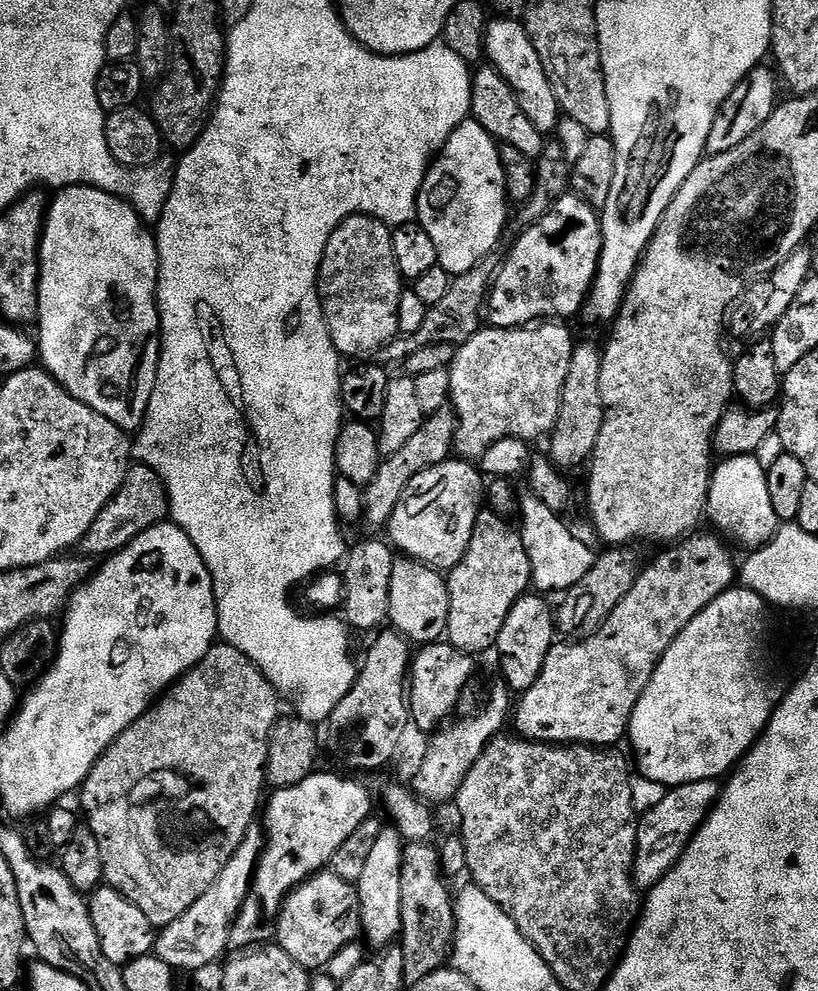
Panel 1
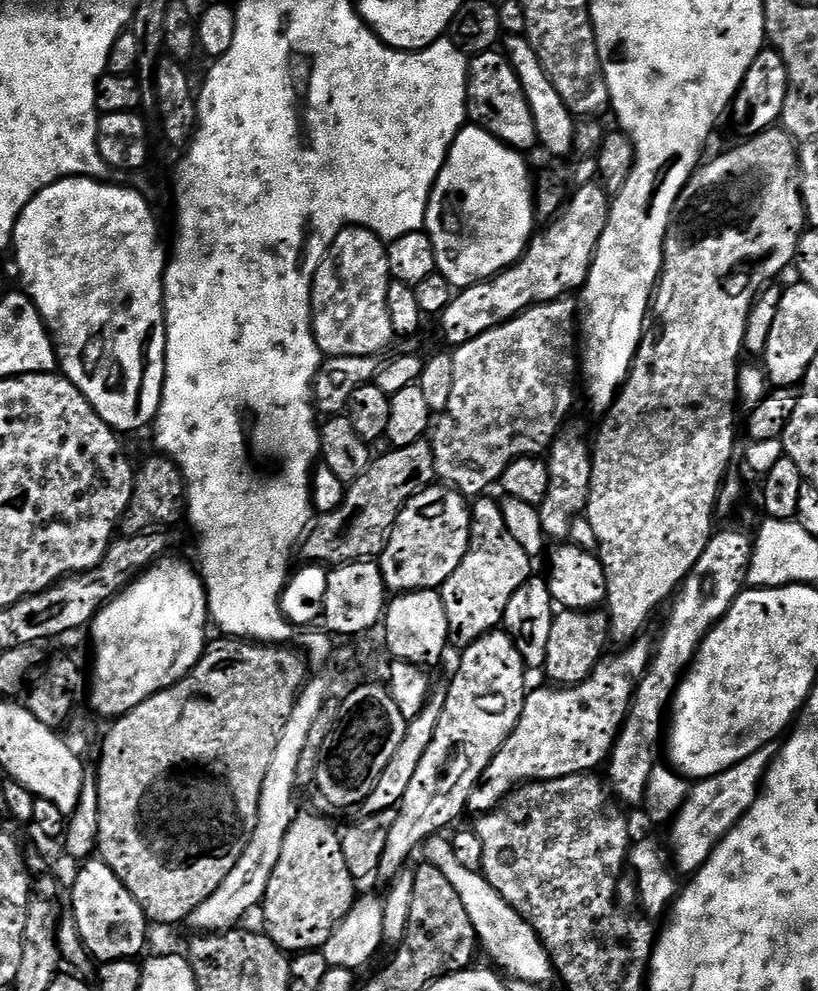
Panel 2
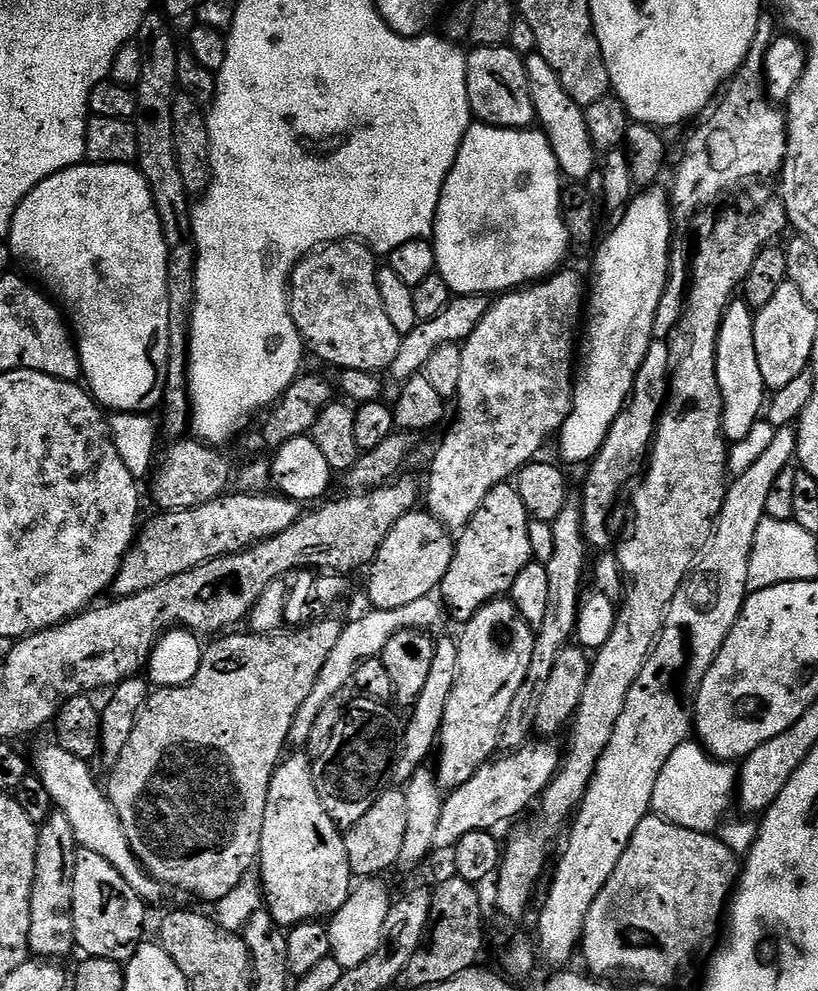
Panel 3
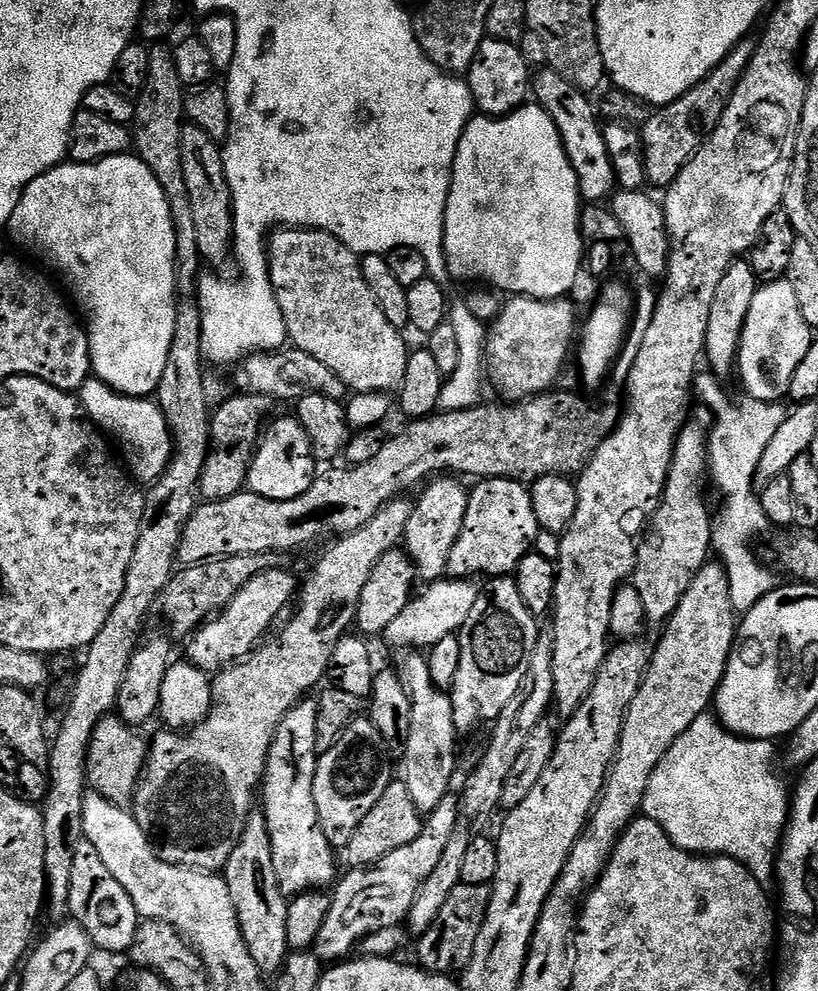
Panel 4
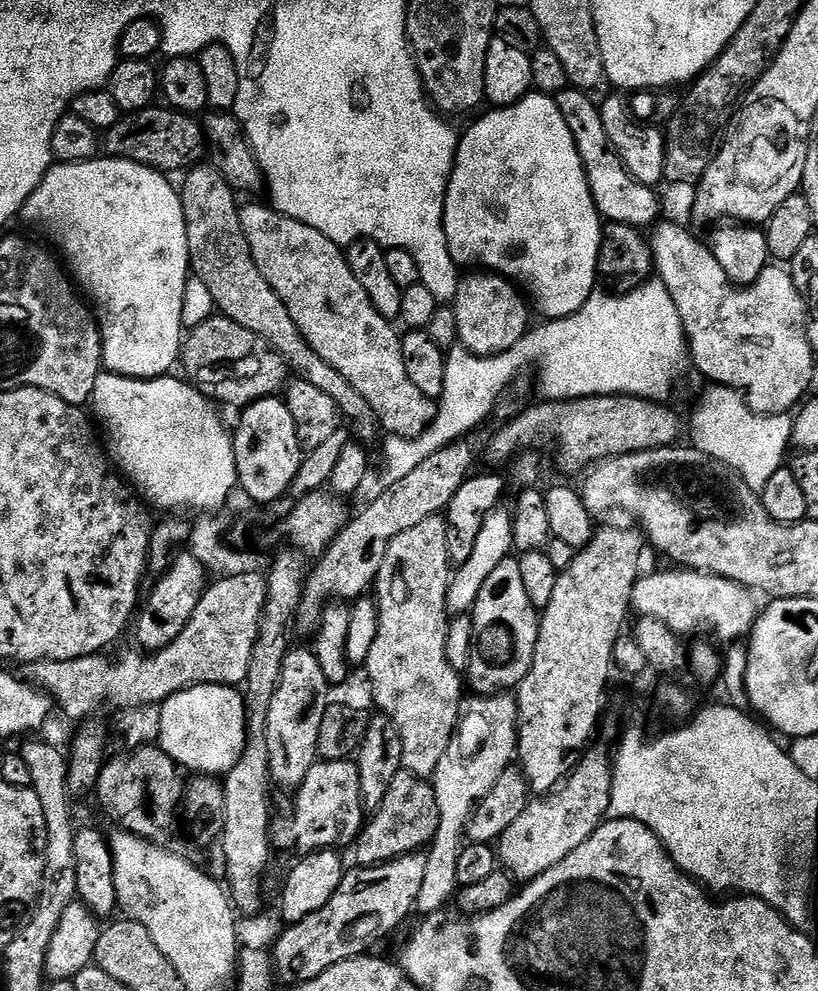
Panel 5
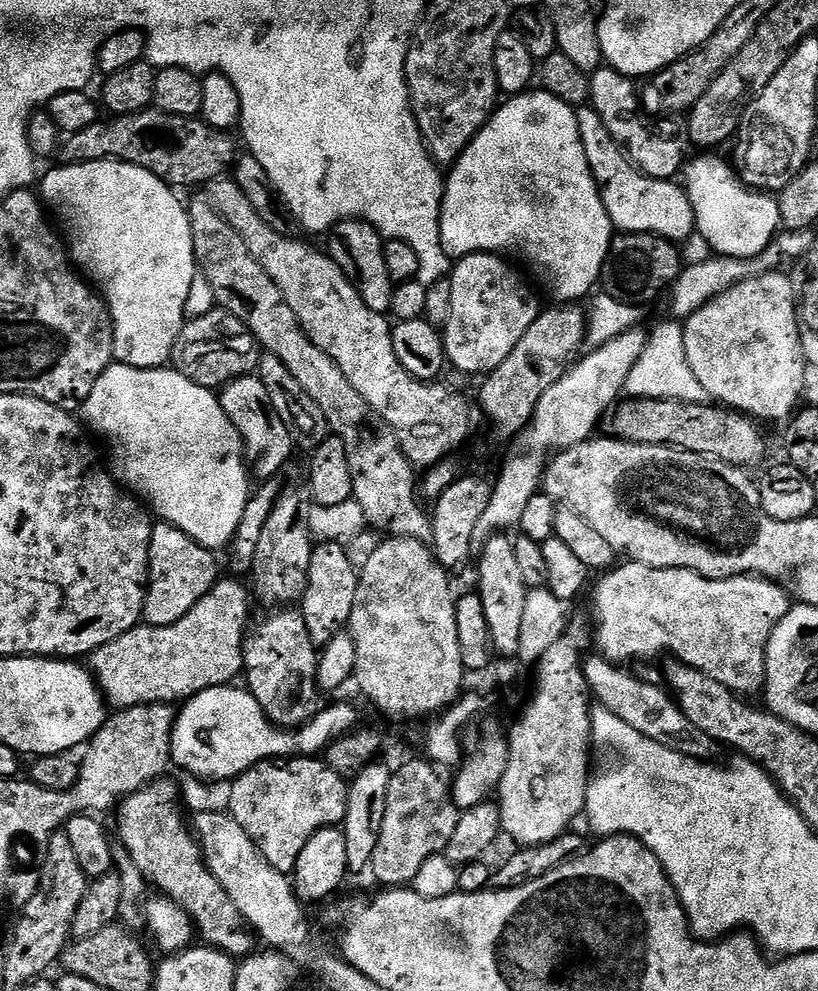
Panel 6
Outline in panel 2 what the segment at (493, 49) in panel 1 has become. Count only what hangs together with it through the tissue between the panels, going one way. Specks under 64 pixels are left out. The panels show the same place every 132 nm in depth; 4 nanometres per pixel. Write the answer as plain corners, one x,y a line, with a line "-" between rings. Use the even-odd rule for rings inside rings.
512,34
503,41
502,51
507,56
510,66
514,66
514,74
518,74
518,82
522,82
526,102
530,102
530,114
534,114
534,127
538,130
539,147
541,149
544,147
552,156
570,155
572,147
576,144
577,121
566,106
566,102
562,102
562,94
554,90
554,82
550,82
538,54
534,54
534,46
530,46
527,36

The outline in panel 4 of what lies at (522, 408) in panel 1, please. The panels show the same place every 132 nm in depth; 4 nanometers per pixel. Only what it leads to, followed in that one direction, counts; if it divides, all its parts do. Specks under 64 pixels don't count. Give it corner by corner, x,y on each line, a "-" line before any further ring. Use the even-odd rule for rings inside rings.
513,295
508,301
486,332
486,376
505,401
519,402
555,385
576,336
576,308
568,298
539,300
-
456,478
433,479
427,485
429,488
421,494
420,501
418,499
415,501
410,514
410,522
404,531
402,544
411,556
421,581
438,580
447,573
450,550
454,550
454,542
458,542
458,534
462,530
462,522
466,518
468,505
469,489
463,488
459,482
461,483

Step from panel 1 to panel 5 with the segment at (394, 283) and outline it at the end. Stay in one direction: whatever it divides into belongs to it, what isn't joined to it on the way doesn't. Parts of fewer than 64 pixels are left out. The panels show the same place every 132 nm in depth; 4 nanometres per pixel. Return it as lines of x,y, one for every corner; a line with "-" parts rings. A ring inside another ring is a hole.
244,204
240,210
242,234
246,234
246,242
250,246
250,254
266,282
282,298
286,310
290,310
290,318
298,326
298,330
306,338
306,342
374,410
379,427
393,432
396,438
411,438
420,436
428,429
436,418
437,401
431,400
414,382
410,382
410,374
406,374
406,362
402,362
401,333
395,332
393,325
370,302
366,290
362,290
358,278
354,278
354,270
350,270
345,249
341,245
330,242
326,234
318,234
314,226
306,226
306,222
298,222
294,218
284,216
275,208
264,204

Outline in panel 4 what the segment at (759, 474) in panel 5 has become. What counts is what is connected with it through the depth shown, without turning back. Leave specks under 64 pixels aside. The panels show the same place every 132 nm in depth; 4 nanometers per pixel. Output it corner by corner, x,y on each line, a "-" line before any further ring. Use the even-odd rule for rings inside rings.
704,371
693,377
693,393
706,404
704,406
714,419
709,433
710,476
724,496
720,512
717,511
713,521
711,549
728,570
732,608
743,614
778,584
778,580
750,550
750,542
771,527
756,491
756,474
762,455
770,446
770,438
774,438
788,412
781,403
773,401
748,398
746,402
736,404
722,388
721,379
713,371

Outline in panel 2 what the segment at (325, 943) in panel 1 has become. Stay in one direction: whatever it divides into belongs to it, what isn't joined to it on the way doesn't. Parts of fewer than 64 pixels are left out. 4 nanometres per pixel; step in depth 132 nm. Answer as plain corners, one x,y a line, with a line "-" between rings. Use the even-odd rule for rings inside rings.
304,810
297,811
294,822
288,828
286,834
286,842
282,842
282,858
278,858
278,866
274,866
274,870
270,874
270,886
266,886
266,894
262,901
262,913
264,912
264,925
263,931
269,938
276,943
279,948
284,949
289,954
297,952
311,952
313,950
323,949
324,944
327,942
331,935
338,930
338,926
342,923
351,912
358,897
358,881
350,874
350,870
346,867
346,858
342,855
342,842
340,841
341,833
336,832
336,828
324,816
315,816
312,812
304,812

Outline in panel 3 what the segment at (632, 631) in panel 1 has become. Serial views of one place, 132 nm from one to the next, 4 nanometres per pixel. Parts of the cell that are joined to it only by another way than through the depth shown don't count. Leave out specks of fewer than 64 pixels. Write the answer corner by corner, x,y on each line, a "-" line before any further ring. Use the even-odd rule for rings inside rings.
544,738
523,744
504,754
504,757
501,755
483,764
470,782
451,789
444,797
442,818
438,818
436,848
452,850
471,831
492,832
499,824
522,815
528,807
531,809
539,801
545,786
555,778
562,763
561,749
556,749
552,744
555,743

